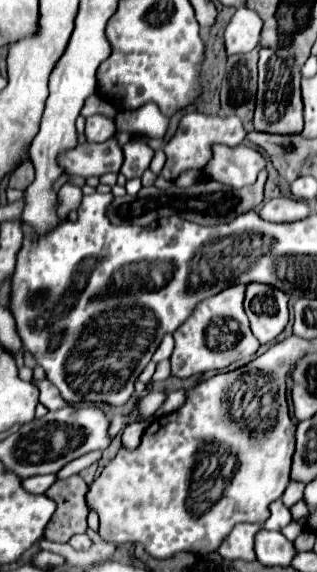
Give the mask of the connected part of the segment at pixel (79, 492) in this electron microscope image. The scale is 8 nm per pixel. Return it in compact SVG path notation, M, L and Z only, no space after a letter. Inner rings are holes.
M81 476L57 480L45 494L57 502L57 510L45 528L47 540L67 542L73 534L87 530L87 484Z

